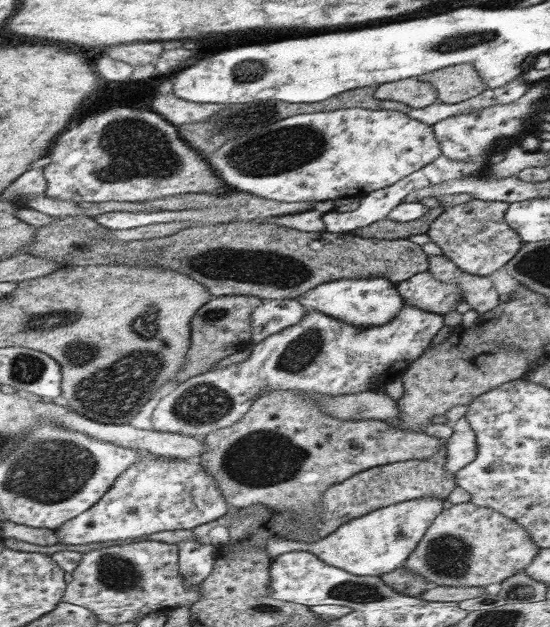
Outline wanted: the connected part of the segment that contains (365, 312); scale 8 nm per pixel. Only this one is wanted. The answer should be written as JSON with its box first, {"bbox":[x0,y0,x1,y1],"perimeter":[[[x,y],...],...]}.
{"bbox":[296,276,404,328],"perimeter":[[[384,276],[367,277],[367,279],[337,279],[317,285],[307,294],[297,297],[296,301],[309,311],[323,312],[357,328],[380,327],[396,319],[404,308],[403,296],[397,289],[398,284],[385,279]]]}

